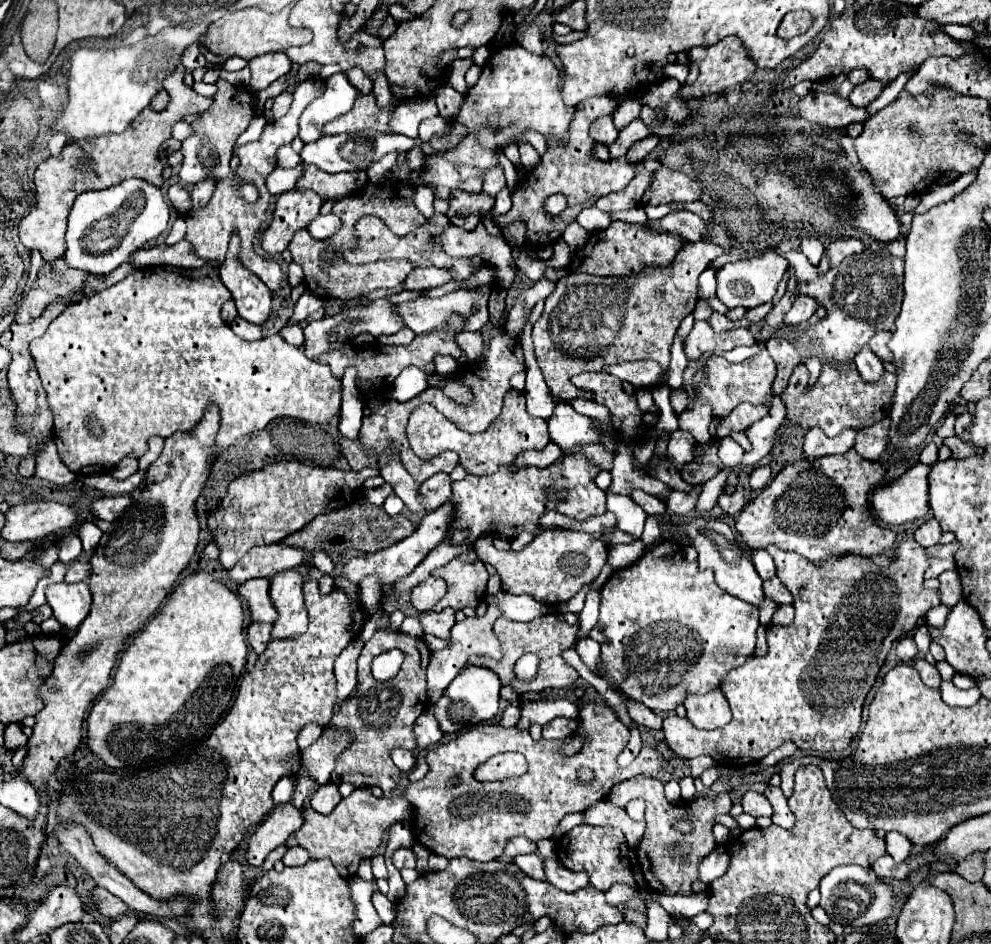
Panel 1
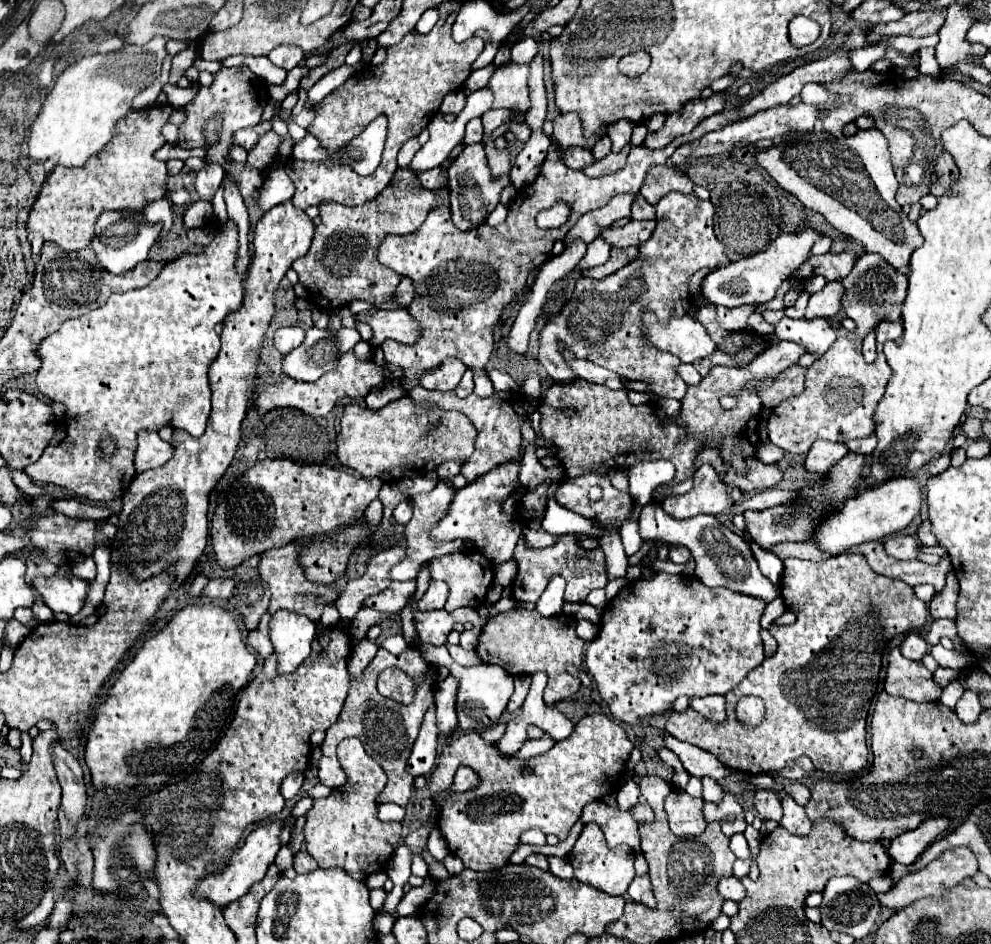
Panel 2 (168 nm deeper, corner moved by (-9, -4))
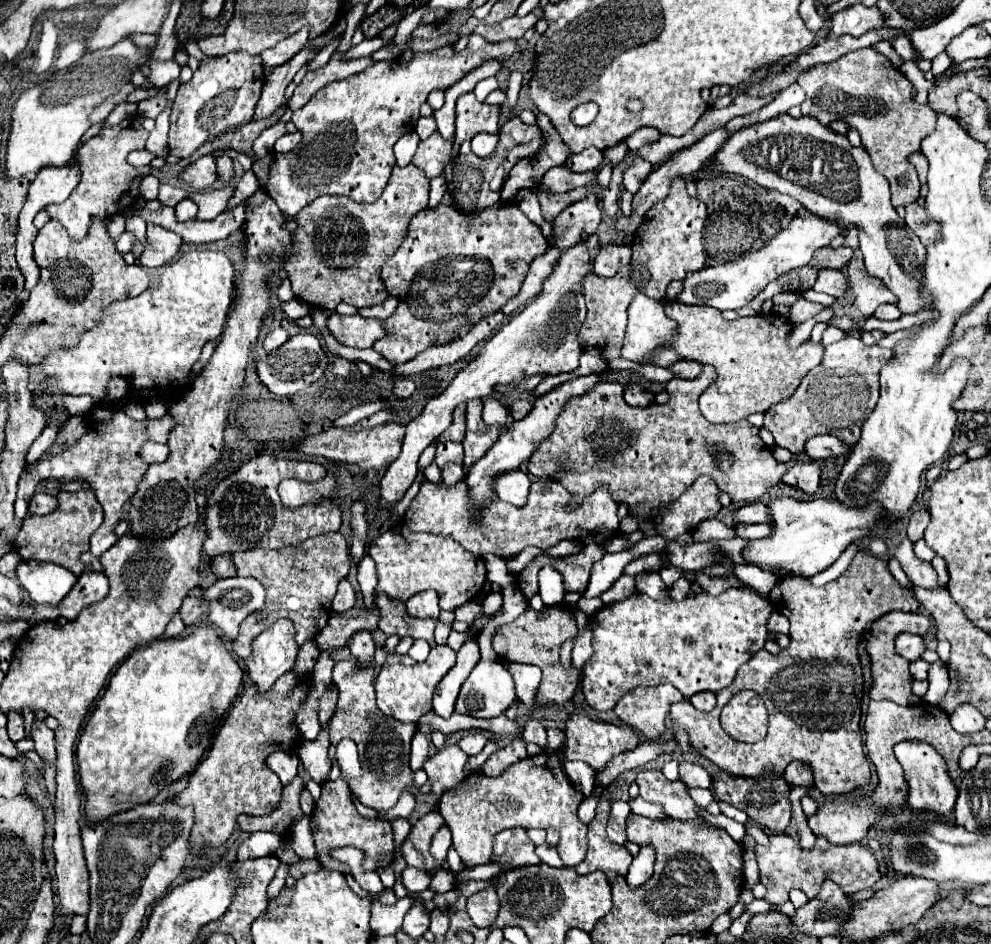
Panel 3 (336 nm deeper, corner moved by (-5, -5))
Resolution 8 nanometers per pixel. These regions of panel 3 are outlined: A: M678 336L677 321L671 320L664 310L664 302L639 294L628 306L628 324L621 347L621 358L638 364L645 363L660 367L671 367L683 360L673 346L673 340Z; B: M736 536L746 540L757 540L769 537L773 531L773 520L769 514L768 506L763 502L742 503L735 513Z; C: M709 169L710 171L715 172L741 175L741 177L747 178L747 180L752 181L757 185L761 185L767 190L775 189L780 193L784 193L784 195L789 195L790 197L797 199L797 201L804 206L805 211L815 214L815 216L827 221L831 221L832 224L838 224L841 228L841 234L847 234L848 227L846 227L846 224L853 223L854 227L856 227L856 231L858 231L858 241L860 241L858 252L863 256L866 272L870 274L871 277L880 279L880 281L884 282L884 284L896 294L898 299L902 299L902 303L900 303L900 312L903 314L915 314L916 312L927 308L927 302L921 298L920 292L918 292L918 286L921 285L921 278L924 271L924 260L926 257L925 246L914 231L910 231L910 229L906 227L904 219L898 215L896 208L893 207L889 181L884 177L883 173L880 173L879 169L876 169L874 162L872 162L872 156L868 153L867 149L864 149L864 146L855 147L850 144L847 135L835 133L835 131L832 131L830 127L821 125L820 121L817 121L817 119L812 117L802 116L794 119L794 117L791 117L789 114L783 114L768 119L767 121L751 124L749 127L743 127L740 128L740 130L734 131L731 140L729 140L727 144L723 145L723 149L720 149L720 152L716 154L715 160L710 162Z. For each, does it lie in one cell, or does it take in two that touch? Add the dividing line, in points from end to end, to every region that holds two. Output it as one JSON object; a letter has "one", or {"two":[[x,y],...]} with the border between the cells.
{"A":"one","B":{"two":[[736,523],[767,522],[772,526]]},"C":"one"}

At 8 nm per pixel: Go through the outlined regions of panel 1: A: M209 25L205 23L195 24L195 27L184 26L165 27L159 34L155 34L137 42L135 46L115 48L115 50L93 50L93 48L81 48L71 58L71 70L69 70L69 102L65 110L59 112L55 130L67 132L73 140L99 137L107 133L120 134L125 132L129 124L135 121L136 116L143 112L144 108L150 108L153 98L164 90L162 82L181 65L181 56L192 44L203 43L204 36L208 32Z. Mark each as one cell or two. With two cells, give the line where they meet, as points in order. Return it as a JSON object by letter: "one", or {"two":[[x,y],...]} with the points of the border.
{"A":"one"}

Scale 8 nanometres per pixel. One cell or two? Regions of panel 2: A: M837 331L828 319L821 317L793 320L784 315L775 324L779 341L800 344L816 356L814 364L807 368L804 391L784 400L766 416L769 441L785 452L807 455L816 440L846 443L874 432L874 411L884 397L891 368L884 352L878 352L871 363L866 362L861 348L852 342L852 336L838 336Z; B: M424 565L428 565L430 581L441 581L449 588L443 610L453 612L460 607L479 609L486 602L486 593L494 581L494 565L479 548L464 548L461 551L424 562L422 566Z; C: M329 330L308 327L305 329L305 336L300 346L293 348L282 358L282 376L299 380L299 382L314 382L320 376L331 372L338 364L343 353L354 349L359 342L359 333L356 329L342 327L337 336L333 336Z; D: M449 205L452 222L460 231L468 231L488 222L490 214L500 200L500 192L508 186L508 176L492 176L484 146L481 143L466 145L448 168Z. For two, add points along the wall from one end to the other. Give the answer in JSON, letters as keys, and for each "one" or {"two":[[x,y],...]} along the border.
{"A":{"two":[[838,336],[824,353],[816,358]]},"B":"one","C":"one","D":"one"}

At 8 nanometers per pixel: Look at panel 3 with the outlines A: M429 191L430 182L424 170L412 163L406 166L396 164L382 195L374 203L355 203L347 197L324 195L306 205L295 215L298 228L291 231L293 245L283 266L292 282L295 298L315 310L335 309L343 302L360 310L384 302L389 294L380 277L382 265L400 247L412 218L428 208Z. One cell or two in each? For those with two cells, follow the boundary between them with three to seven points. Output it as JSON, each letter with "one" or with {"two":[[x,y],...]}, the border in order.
{"A":"one"}

